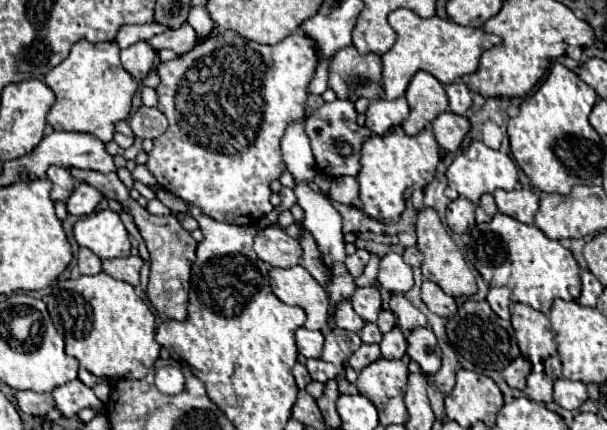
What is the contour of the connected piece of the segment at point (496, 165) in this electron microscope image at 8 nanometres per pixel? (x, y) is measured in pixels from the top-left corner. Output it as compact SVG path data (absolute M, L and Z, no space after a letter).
M473 140L473 142L469 144L469 148L463 150L463 152L453 160L453 164L447 168L447 180L449 180L451 186L457 188L459 196L463 196L463 198L467 198L467 200L471 200L471 202L477 204L479 198L481 198L485 192L493 194L493 192L499 190L499 188L503 188L503 190L513 190L513 188L517 186L517 166L515 166L515 162L513 162L507 154L503 154L503 152L499 152L499 150L493 150L493 148L485 146L483 142Z

